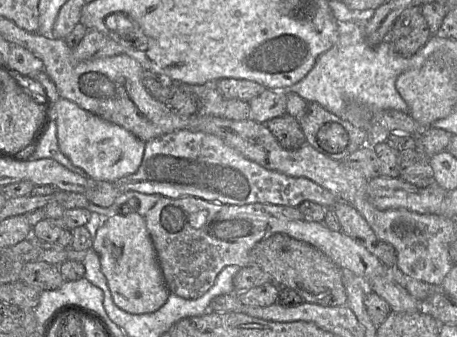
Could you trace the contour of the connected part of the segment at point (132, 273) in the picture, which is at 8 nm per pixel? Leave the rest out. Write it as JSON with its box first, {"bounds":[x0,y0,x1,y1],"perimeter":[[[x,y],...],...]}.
{"bounds":[92,213,170,314],"perimeter":[[[133,213],[107,218],[93,238],[92,249],[99,255],[101,271],[120,309],[130,314],[149,314],[166,303],[170,293],[143,216]]]}

